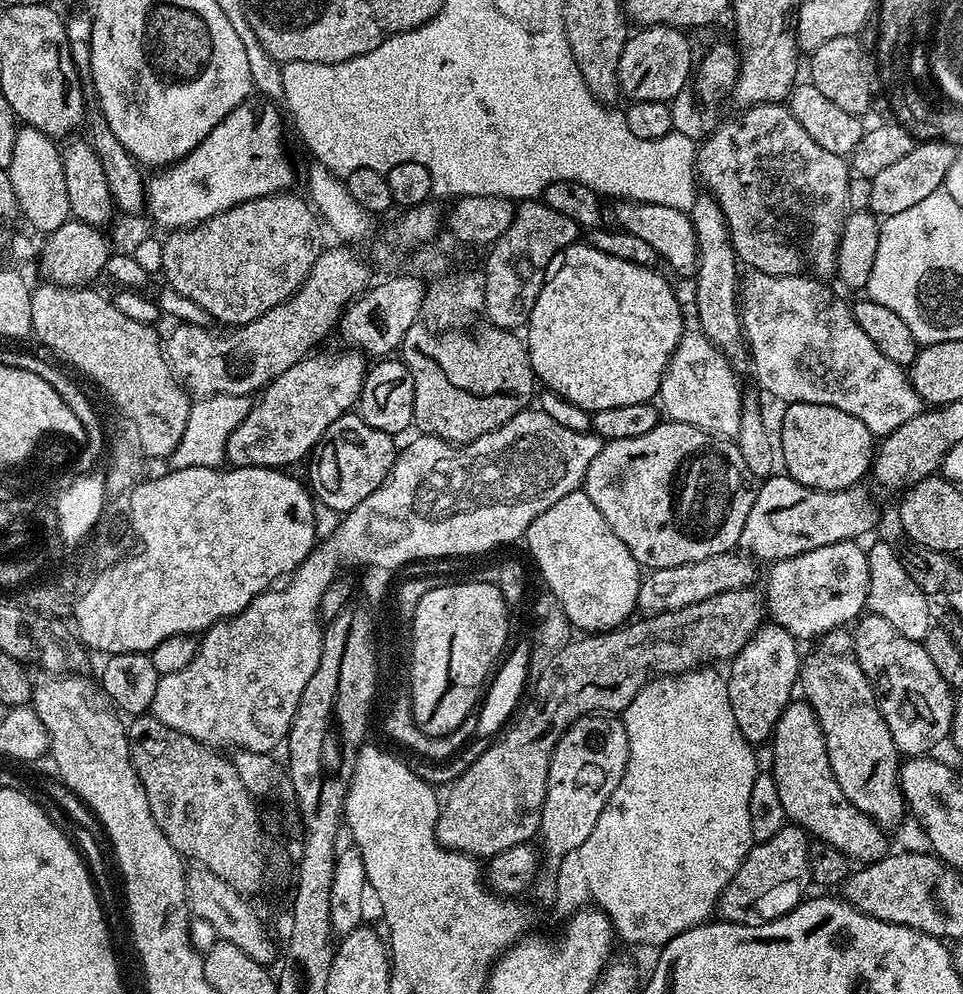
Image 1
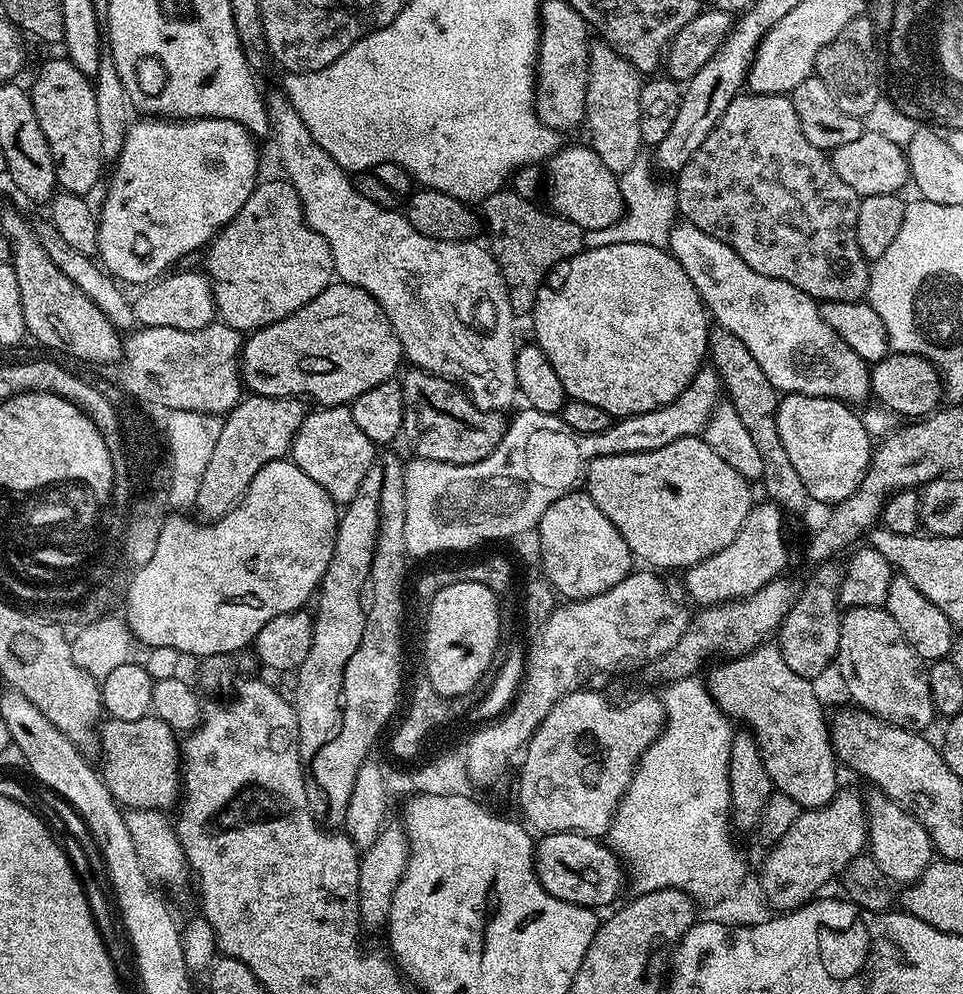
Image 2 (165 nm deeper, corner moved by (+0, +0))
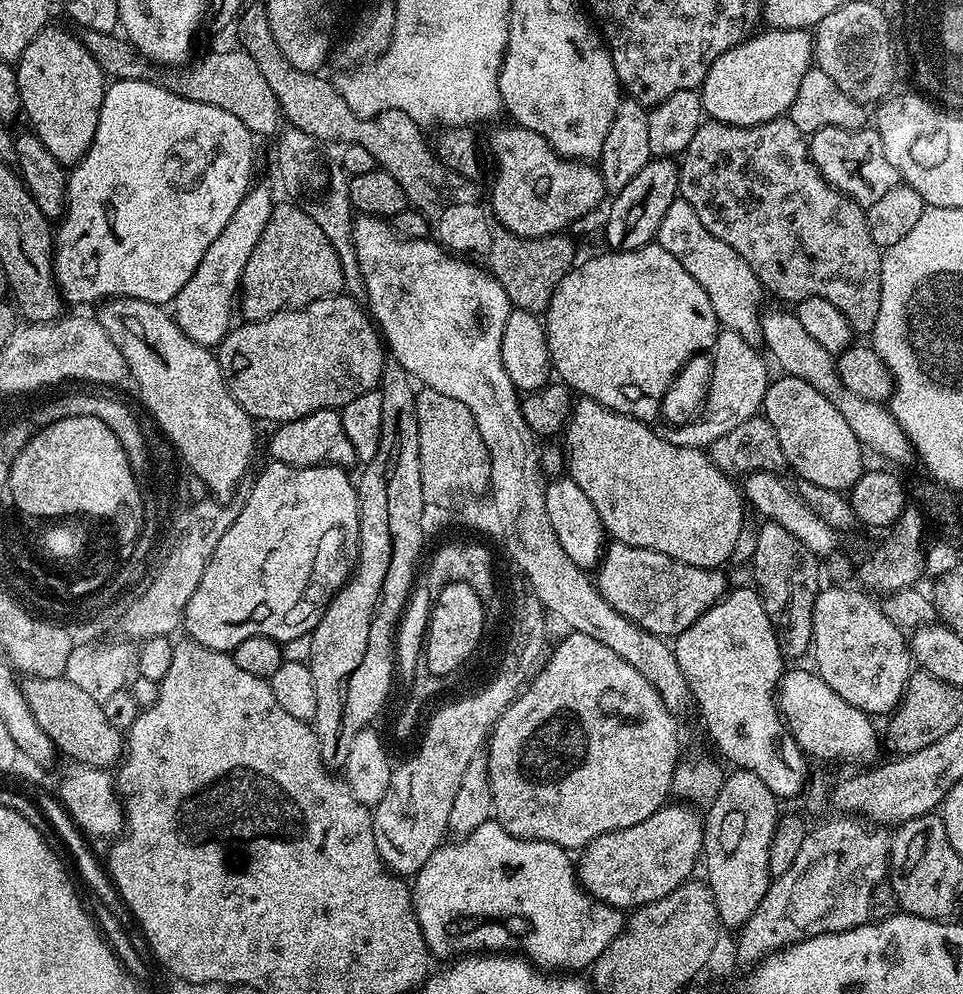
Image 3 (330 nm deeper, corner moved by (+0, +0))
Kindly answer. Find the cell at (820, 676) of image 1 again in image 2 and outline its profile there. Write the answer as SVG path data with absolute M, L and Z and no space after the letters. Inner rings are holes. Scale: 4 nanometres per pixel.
M872 790L866 796L868 814L867 851L878 862L878 870L896 886L907 886L928 869L934 859L932 840L928 831L921 826L902 806L898 806L886 794Z

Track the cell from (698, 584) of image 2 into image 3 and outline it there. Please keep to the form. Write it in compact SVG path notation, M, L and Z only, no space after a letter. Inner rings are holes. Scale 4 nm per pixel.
M612 542L607 545L594 583L602 598L639 628L655 636L675 638L682 634L682 630L694 626L694 622L698 622L698 618L702 618L702 614L729 591L730 583L722 573L714 568L683 564L654 550Z

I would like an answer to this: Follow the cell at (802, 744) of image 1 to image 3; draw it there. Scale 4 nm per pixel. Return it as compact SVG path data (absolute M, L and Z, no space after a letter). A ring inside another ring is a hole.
M733 587L731 591L725 594L710 610L706 610L706 614L702 614L702 618L698 618L698 622L694 622L694 626L682 630L682 634L675 637L674 651L678 658L678 666L682 670L682 674L688 683L691 699L694 701L695 707L696 704L700 707L700 716L704 719L704 728L708 731L709 738L716 743L717 750L732 763L731 767L736 770L758 774L758 778L762 778L762 782L766 782L766 786L770 786L770 790L778 798L796 795L796 797L799 797L801 793L805 791L806 785L810 780L810 775L808 776L808 764L810 765L810 760L798 746L798 742L794 742L794 738L788 733L788 727L784 725L784 717L780 715L778 689L780 686L780 677L783 676L786 671L786 661L784 655L780 653L774 626L770 622L770 618L766 618L766 606L762 602L759 592L756 591L755 587L747 587L748 588Z

